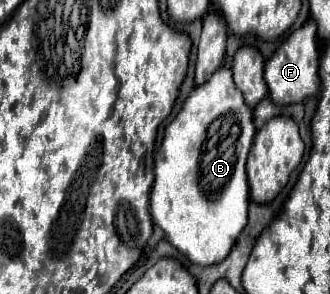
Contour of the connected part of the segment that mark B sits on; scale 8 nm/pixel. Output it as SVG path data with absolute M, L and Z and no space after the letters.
M220 66L220 70L216 70L216 74L212 74L212 78L204 84L204 86L198 86L190 92L190 96L186 98L182 110L178 112L178 116L166 126L166 132L164 132L164 140L162 140L162 146L160 146L160 154L154 156L154 184L152 184L152 192L150 192L150 212L152 212L152 220L166 232L168 240L182 252L190 258L190 262L198 264L198 266L212 266L212 264L218 264L222 262L228 252L232 250L232 246L236 244L236 238L240 236L240 232L244 230L244 226L248 224L248 204L250 204L250 190L248 190L248 180L246 180L246 158L250 154L250 148L252 148L252 142L254 142L254 136L256 136L256 128L254 128L254 122L252 122L252 110L246 106L240 90L236 90L236 84L232 80L232 70L228 66Z

